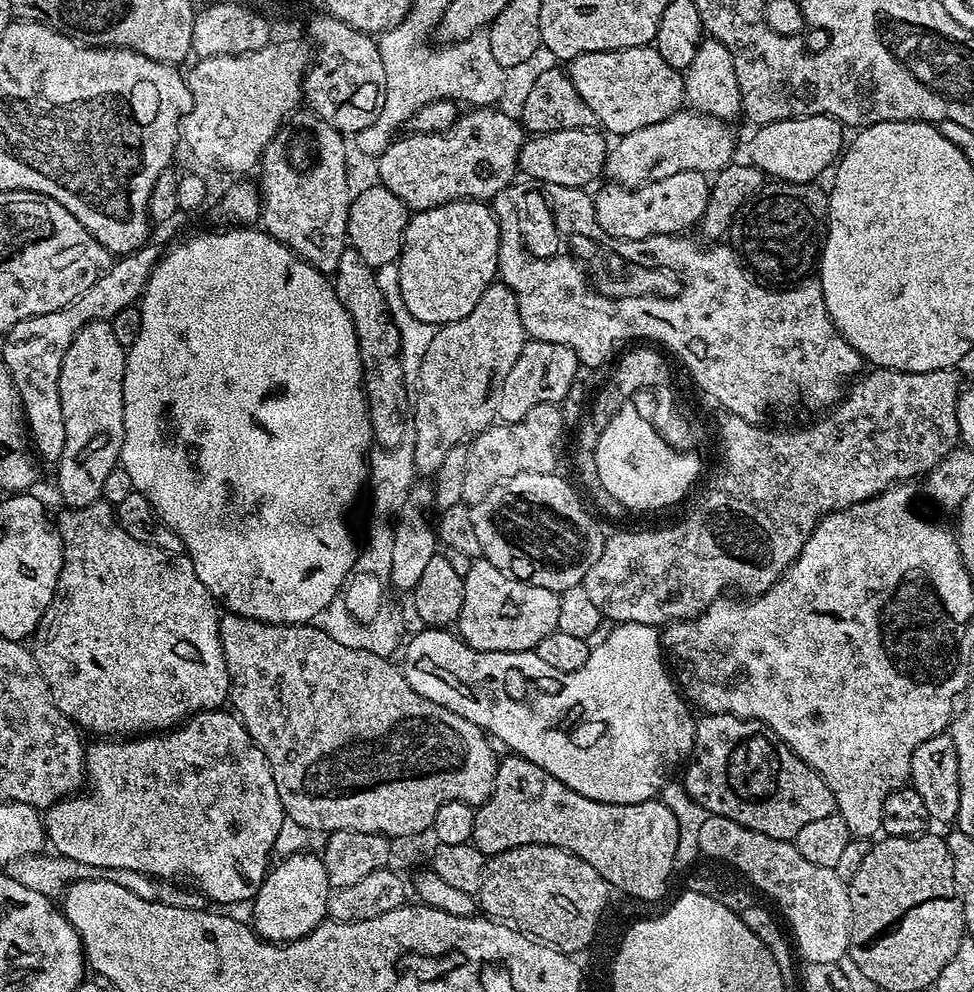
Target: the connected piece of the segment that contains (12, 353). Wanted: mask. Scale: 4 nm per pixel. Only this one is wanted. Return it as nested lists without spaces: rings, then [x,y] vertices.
[[[145,246],[129,256],[119,257],[104,273],[74,302],[50,314],[31,316],[20,320],[3,337],[2,362],[10,370],[10,378],[20,397],[24,419],[34,452],[41,461],[55,462],[62,458],[62,446],[66,446],[66,422],[62,418],[62,406],[58,394],[58,378],[62,358],[70,350],[70,342],[80,330],[95,320],[112,321],[118,310],[133,307],[144,295],[154,266],[159,263],[161,249]]]

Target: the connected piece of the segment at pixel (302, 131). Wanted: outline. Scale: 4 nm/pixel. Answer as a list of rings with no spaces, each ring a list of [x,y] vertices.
[[[300,110],[291,118],[281,124],[279,130],[274,134],[274,138],[264,147],[264,152],[260,156],[258,165],[258,173],[260,172],[260,180],[258,179],[258,188],[262,193],[262,228],[263,231],[269,232],[278,242],[282,242],[287,246],[295,256],[307,262],[310,266],[314,266],[325,274],[335,274],[338,270],[338,258],[342,258],[344,249],[348,244],[348,211],[352,205],[354,188],[348,185],[348,148],[344,145],[346,140],[345,133],[339,132],[334,126],[329,124],[317,116],[311,110]]]

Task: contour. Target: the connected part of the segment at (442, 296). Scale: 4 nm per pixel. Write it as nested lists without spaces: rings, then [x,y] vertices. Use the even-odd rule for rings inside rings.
[[[455,200],[454,202],[446,202],[442,206],[434,206],[425,212],[416,212],[409,215],[408,225],[404,231],[404,241],[402,242],[402,250],[400,251],[400,259],[398,261],[398,282],[402,290],[402,302],[406,302],[406,310],[410,310],[410,314],[414,314],[414,318],[418,318],[427,324],[449,324],[450,322],[458,322],[462,318],[466,318],[466,314],[470,314],[470,310],[474,310],[474,306],[478,306],[478,298],[482,298],[482,294],[497,279],[500,267],[498,266],[498,252],[500,250],[500,227],[496,221],[491,207],[487,203],[478,200]]]

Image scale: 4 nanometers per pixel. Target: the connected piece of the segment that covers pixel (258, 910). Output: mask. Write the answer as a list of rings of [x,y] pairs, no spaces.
[[[305,850],[293,856],[285,856],[276,863],[269,867],[255,900],[250,904],[251,927],[255,928],[260,939],[269,944],[283,944],[302,938],[324,923],[328,916],[330,889],[323,859],[317,853],[315,856],[312,850]]]

